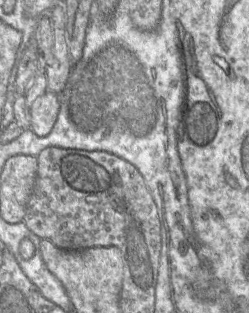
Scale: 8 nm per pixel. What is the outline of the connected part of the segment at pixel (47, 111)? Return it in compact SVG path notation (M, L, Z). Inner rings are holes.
M47 91L37 98L29 109L32 131L39 137L46 137L57 120L59 109L56 93Z

